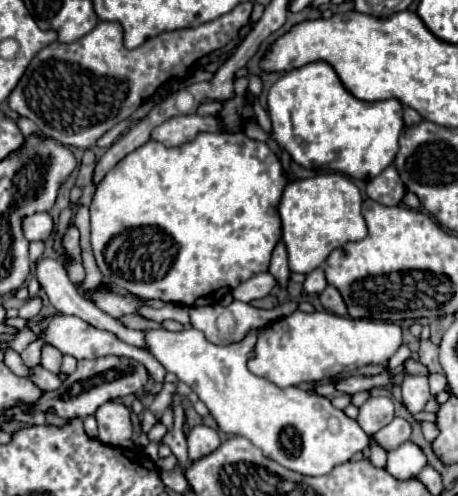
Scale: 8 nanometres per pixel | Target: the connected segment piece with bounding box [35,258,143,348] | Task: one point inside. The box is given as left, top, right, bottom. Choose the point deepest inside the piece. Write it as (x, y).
(61, 292)

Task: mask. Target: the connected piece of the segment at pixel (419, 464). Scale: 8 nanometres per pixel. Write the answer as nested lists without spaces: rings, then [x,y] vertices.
[[[403,442],[397,450],[389,452],[385,470],[397,480],[415,478],[427,464],[427,456],[413,442]]]

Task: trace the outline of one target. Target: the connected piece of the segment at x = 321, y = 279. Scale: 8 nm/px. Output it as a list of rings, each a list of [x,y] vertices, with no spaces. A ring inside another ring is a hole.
[[[321,268],[313,270],[311,274],[307,274],[307,278],[305,278],[305,282],[303,282],[303,288],[305,288],[305,292],[309,292],[309,294],[319,294],[325,286],[327,286],[327,280],[325,280],[325,274],[323,274]]]

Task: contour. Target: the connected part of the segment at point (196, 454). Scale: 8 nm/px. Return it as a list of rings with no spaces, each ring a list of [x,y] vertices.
[[[195,426],[191,430],[191,434],[187,436],[187,444],[189,444],[189,462],[195,462],[195,460],[211,454],[213,450],[217,450],[221,440],[213,428]]]

